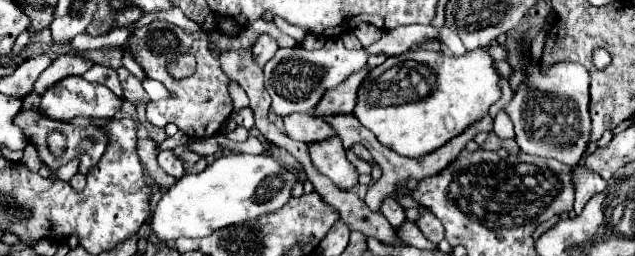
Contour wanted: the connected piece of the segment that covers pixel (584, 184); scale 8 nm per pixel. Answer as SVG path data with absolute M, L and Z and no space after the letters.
M582 165L574 169L574 183L576 183L576 201L574 201L576 213L582 211L582 207L588 203L588 199L594 193L604 191L604 187L606 187L606 181L600 175L590 173L588 169L582 169Z

